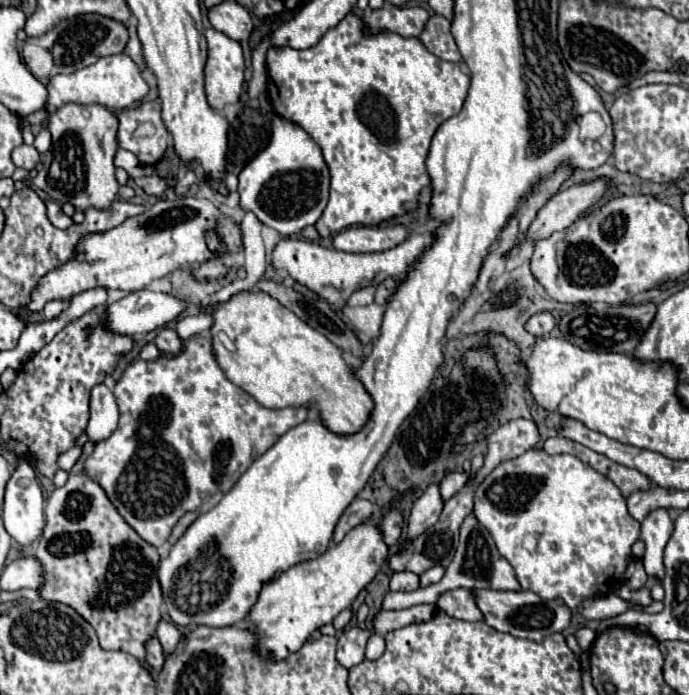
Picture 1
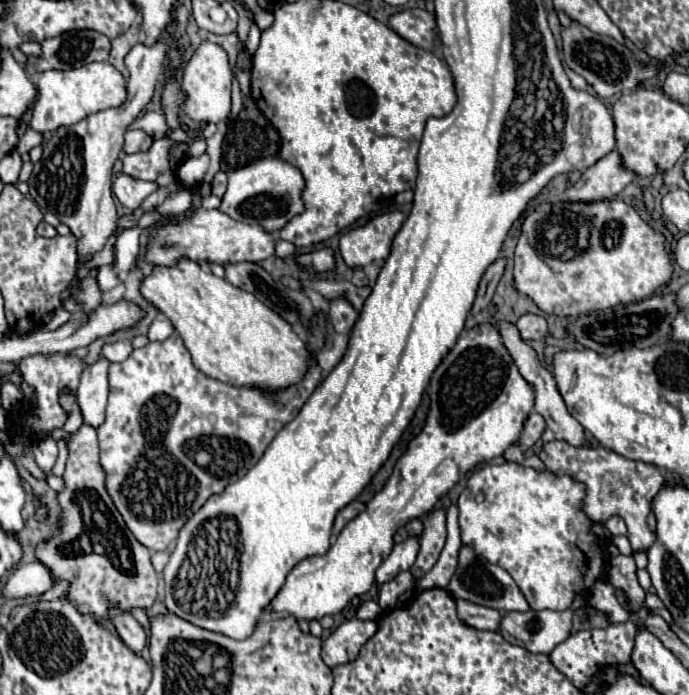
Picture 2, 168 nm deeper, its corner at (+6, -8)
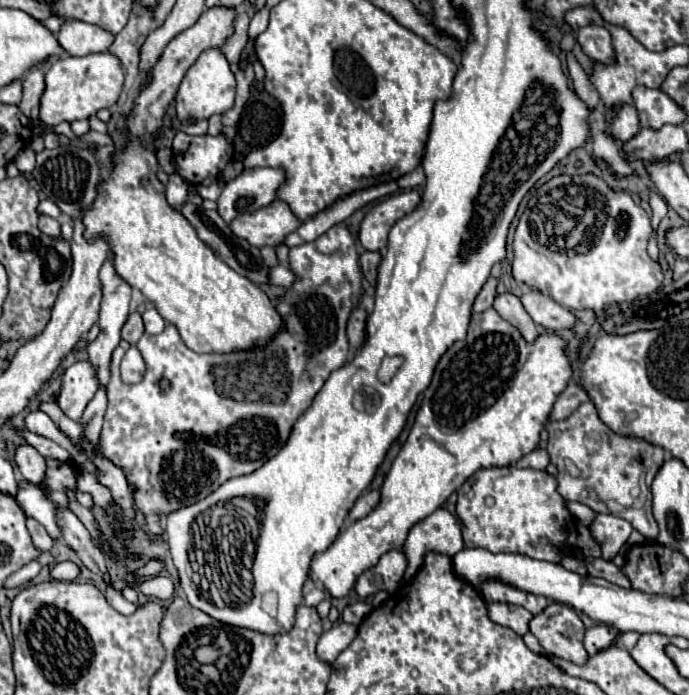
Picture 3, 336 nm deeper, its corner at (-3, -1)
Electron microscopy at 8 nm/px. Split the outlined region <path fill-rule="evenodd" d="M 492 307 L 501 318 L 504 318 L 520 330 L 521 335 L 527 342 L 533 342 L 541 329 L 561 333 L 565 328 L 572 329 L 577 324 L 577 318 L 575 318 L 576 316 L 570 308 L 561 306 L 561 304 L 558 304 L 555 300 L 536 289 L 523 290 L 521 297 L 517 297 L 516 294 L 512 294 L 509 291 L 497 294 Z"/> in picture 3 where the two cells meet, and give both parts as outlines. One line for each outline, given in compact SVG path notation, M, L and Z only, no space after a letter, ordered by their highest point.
M525 289L520 297L525 311L539 328L561 333L565 328L572 329L577 318L570 308L561 306L543 292Z
M509 291L497 294L492 307L501 318L504 318L520 330L521 335L527 342L533 342L537 338L541 328L527 314L520 297L517 297L516 294L512 294Z

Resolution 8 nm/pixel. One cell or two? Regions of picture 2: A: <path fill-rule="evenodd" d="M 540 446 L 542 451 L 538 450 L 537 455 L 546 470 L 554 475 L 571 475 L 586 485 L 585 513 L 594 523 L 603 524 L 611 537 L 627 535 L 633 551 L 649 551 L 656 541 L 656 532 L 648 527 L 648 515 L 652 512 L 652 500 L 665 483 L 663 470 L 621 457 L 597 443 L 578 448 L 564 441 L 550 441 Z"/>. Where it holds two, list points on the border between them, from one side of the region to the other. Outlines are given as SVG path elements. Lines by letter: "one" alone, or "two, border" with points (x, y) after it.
A: two, border (603, 524), (610, 516), (617, 514), (626, 525), (626, 534)

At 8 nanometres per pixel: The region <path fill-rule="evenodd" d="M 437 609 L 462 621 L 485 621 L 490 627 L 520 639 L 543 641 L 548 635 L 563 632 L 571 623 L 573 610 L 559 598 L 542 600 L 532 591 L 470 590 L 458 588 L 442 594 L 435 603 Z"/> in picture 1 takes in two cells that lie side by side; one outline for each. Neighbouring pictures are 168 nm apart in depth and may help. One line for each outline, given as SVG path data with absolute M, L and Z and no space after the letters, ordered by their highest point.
M458 588L442 594L435 603L437 609L445 611L450 617L462 621L483 621L484 614L478 608L473 590Z
M492 589L473 590L478 608L484 614L484 620L490 627L508 633L520 639L543 641L548 635L563 632L571 623L573 610L559 598L542 600L532 591L496 591Z

